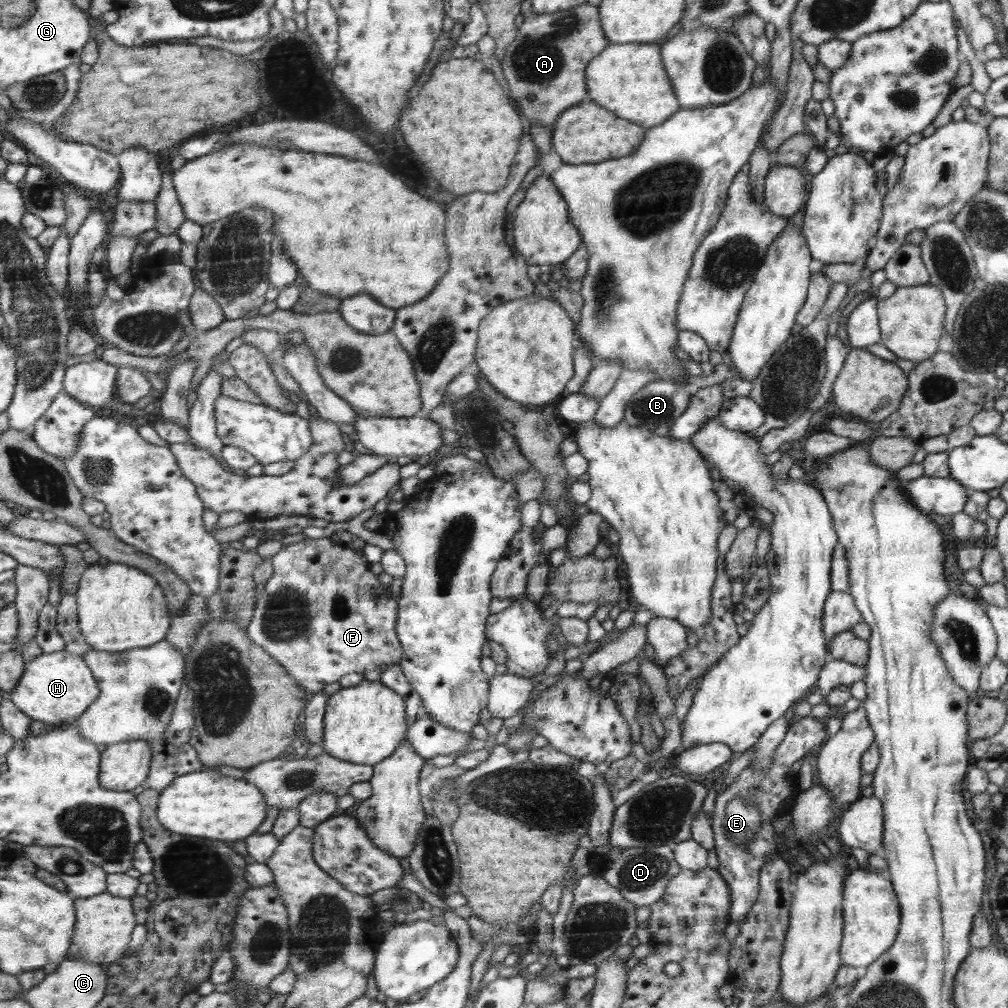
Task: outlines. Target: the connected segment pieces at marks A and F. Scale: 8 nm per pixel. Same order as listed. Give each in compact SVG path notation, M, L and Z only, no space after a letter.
M588 3L556 13L526 13L501 67L510 98L531 124L550 128L564 109L589 100L585 72L588 62L608 46L604 34L599 7Z
M307 537L298 543L283 545L277 554L270 557L270 561L273 564L273 576L266 582L264 592L256 595L256 604L252 619L250 620L249 625L245 627L249 637L259 646L265 647L265 649L269 651L269 653L273 655L273 657L277 659L277 661L280 662L281 665L284 666L285 669L289 671L289 673L312 694L322 692L326 685L332 685L338 681L339 678L342 678L342 676L346 676L346 674L352 674L353 672L365 673L378 670L382 671L392 665L398 665L405 654L404 647L401 645L396 629L398 619L397 615L400 613L400 604L397 600L394 600L394 597L388 598L388 596L384 594L384 592L386 592L386 590L384 590L384 585L380 584L380 581L376 578L376 574L374 574L374 572L370 572L370 566L368 566L368 560L365 556L362 557L362 555L354 551L354 564L356 564L356 566L364 566L364 584L342 584L342 592L338 592L338 588L334 588L334 586L332 586L332 592L330 592L330 590L327 590L326 594L322 594L322 592L320 592L320 590L322 590L320 586L322 586L322 584L326 584L326 582L330 582L330 580L328 580L328 576L330 576L330 574L324 574L322 578L320 578L320 576L314 576L314 568L318 568L318 562L320 562L318 554L322 554L322 552L330 552L330 556L328 556L330 560L328 560L328 562L324 562L324 564L332 564L332 562L340 560L340 556L342 556L342 548L340 548L340 546L342 546L342 544L334 542L332 537L322 537L321 539Z

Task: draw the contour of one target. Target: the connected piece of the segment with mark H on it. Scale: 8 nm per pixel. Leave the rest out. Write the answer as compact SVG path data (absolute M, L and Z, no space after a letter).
M70 651L44 653L32 661L15 692L8 696L32 718L50 725L75 724L101 697L101 683L85 657Z

